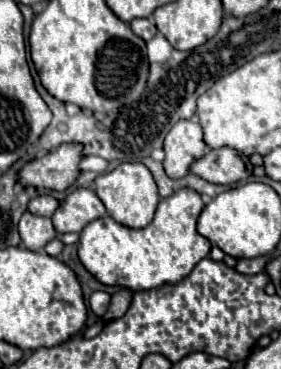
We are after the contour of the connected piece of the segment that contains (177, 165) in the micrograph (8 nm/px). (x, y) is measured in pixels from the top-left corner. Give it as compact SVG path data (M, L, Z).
M180 120L164 140L164 170L170 178L182 178L190 172L192 162L200 160L208 146L202 138L202 126L196 120Z

